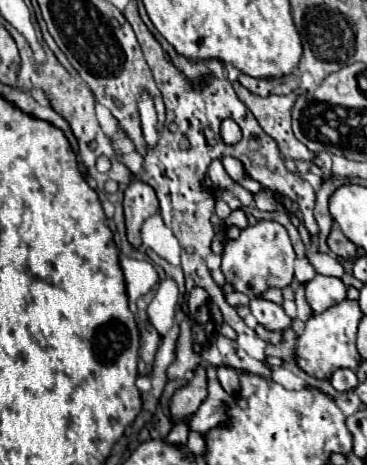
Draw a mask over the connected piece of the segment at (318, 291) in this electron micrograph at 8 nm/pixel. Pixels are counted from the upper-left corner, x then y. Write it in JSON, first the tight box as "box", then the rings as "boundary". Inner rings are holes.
{"box":[306,275,346,313],"boundary":[[[316,275],[310,283],[306,283],[306,301],[310,303],[314,313],[322,313],[344,299],[346,287],[338,277]]]}

